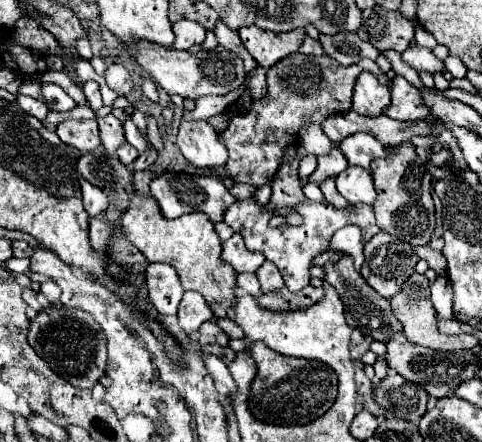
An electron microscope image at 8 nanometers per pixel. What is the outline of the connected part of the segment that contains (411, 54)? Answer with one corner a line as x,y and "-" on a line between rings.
409,46
401,54
401,58
405,64
409,64
411,68
415,68
419,72
429,72
429,74
443,74
445,72
445,62
437,60
429,48

